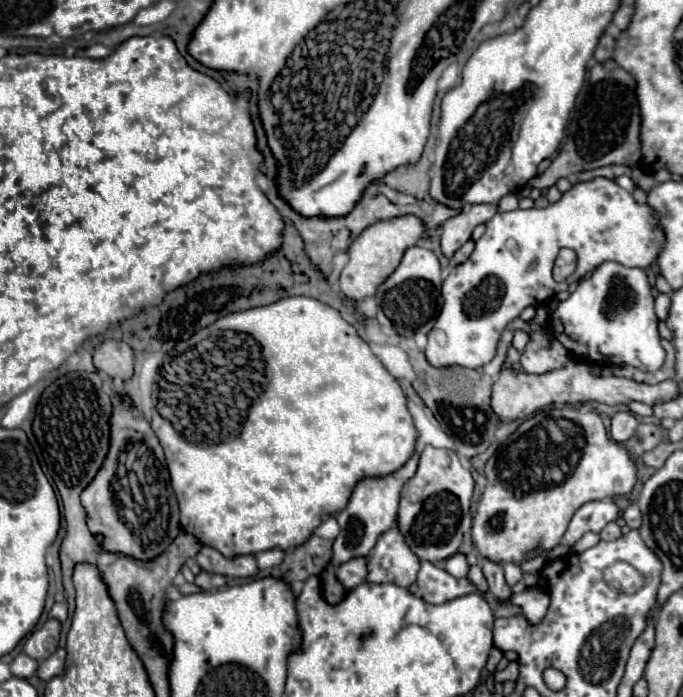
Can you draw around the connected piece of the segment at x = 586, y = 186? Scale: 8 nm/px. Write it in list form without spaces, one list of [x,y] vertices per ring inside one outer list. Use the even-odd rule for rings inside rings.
[[[608,178],[576,182],[572,190],[562,194],[558,202],[550,204],[544,210],[518,208],[512,212],[496,212],[486,222],[486,232],[476,242],[476,248],[470,254],[470,258],[462,266],[456,266],[442,286],[444,306],[434,328],[428,334],[426,358],[434,368],[448,368],[448,366],[482,368],[486,362],[494,358],[500,334],[506,328],[506,324],[516,316],[520,316],[520,312],[526,306],[544,304],[548,302],[548,298],[552,300],[560,290],[566,290],[570,282],[590,274],[594,268],[598,268],[606,260],[614,260],[624,266],[648,268],[662,252],[664,242],[666,242],[666,234],[660,226],[656,212],[648,204],[638,204],[630,192],[626,192],[614,180],[608,180]],[[562,248],[576,250],[580,258],[578,258],[576,272],[564,282],[556,282],[552,278],[552,268]]]

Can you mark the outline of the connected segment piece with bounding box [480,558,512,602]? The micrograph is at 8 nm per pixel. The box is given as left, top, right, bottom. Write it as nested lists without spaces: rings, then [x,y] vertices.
[[[480,558],[480,568],[488,580],[488,588],[490,592],[500,598],[500,602],[506,602],[510,598],[510,588],[508,584],[504,582],[504,570],[502,570],[502,564],[500,562],[492,562],[488,558]]]

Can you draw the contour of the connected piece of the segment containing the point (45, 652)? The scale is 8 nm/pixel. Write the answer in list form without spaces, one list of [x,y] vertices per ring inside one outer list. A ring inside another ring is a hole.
[[[48,620],[48,622],[44,622],[44,626],[34,630],[26,638],[24,652],[30,658],[42,662],[58,648],[58,638],[60,638],[60,622],[58,620]]]

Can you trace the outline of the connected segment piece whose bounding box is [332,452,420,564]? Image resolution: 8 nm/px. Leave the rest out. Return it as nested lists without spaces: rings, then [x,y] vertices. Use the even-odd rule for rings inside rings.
[[[414,452],[412,458],[398,468],[396,472],[388,474],[388,476],[372,476],[372,478],[362,478],[352,496],[350,502],[346,506],[346,510],[342,510],[338,514],[338,522],[340,522],[340,534],[334,540],[334,556],[332,556],[332,564],[344,564],[350,558],[358,558],[358,556],[368,556],[370,550],[374,548],[378,536],[382,532],[386,532],[390,526],[394,526],[396,520],[396,512],[398,512],[398,500],[400,500],[400,490],[404,486],[406,480],[410,480],[416,474],[418,468],[418,460],[420,456]]]

